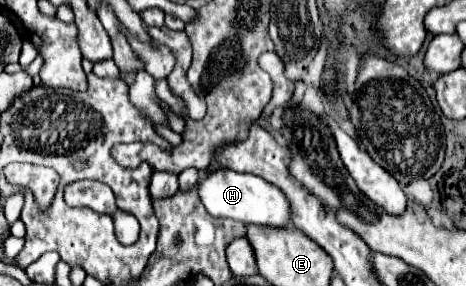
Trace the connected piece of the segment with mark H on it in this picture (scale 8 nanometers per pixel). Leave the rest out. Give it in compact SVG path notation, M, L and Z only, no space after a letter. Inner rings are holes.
M208 169L200 173L198 181L198 197L206 211L212 217L228 217L242 223L254 225L270 225L270 227L286 227L290 225L290 205L284 193L266 183L262 177L254 177L250 173L238 173L230 169Z

